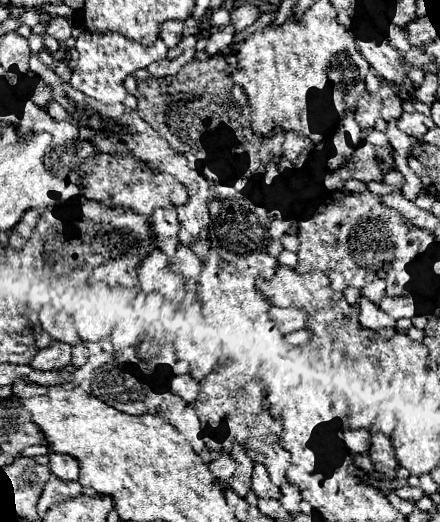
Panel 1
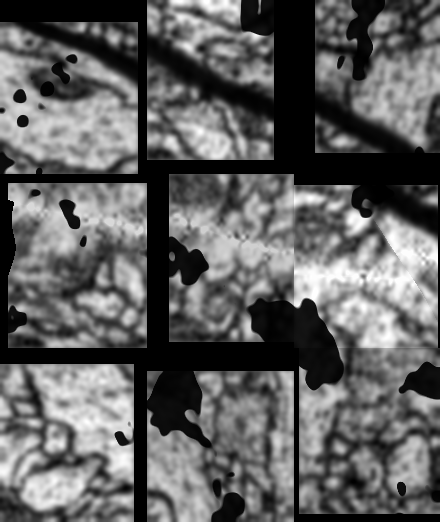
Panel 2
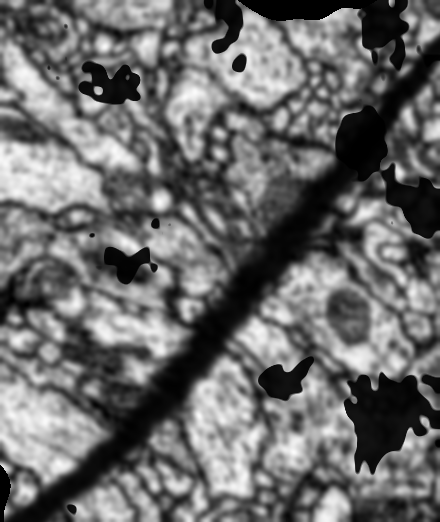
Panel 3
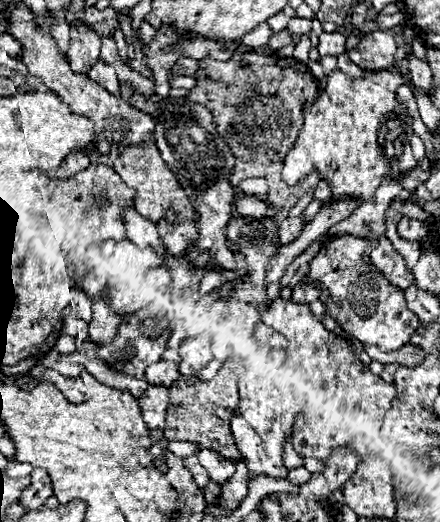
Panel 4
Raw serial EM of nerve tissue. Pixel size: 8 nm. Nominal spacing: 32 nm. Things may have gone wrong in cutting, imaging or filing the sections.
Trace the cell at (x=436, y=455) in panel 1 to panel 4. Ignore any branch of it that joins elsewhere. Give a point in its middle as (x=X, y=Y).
(x=371, y=494)

